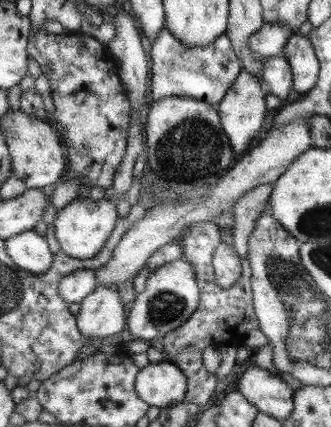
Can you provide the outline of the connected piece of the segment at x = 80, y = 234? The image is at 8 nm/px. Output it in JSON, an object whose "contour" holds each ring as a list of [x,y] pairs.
{"contour":[[[85,197],[85,199],[77,198],[71,201],[56,213],[56,219],[53,222],[61,251],[75,259],[93,259],[106,246],[119,219],[116,203],[112,198],[93,201]]]}

